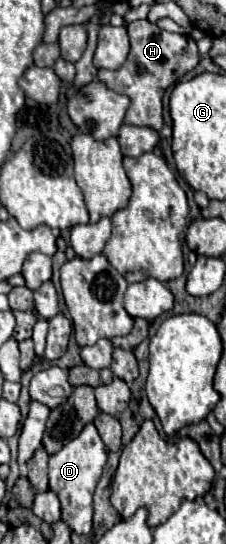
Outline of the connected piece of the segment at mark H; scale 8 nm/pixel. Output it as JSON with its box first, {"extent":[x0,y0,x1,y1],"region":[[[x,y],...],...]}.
{"extent":[99,20,199,130],"region":[[[137,20],[127,24],[127,32],[131,38],[131,52],[125,64],[117,70],[99,70],[99,78],[107,84],[107,88],[123,92],[131,98],[131,106],[125,116],[127,124],[161,130],[163,126],[161,98],[171,84],[175,84],[183,74],[187,74],[199,64],[197,44],[191,36],[161,30],[149,20]]]}

